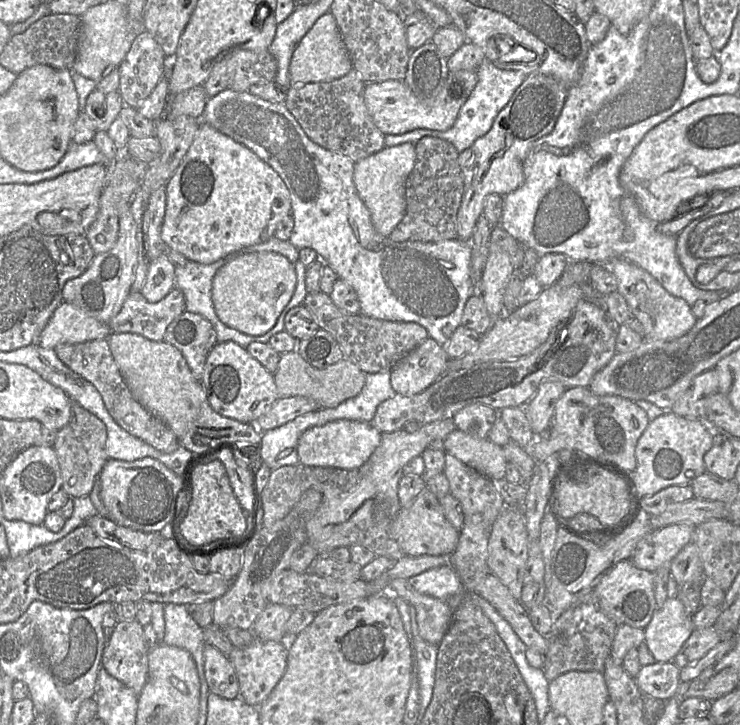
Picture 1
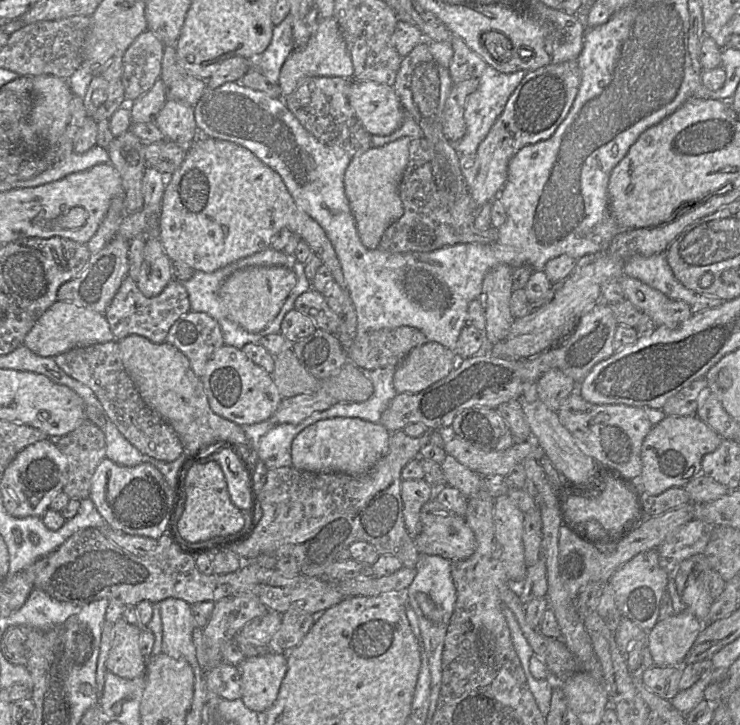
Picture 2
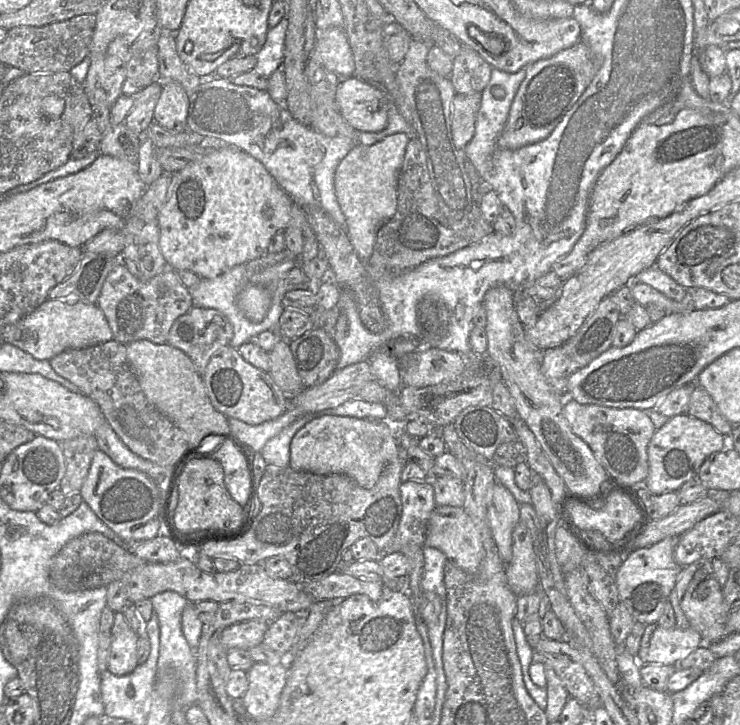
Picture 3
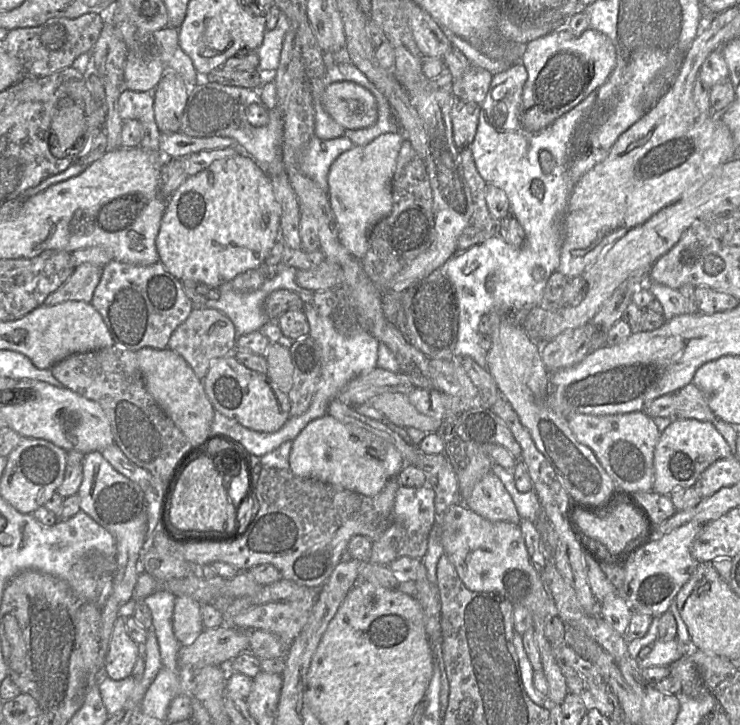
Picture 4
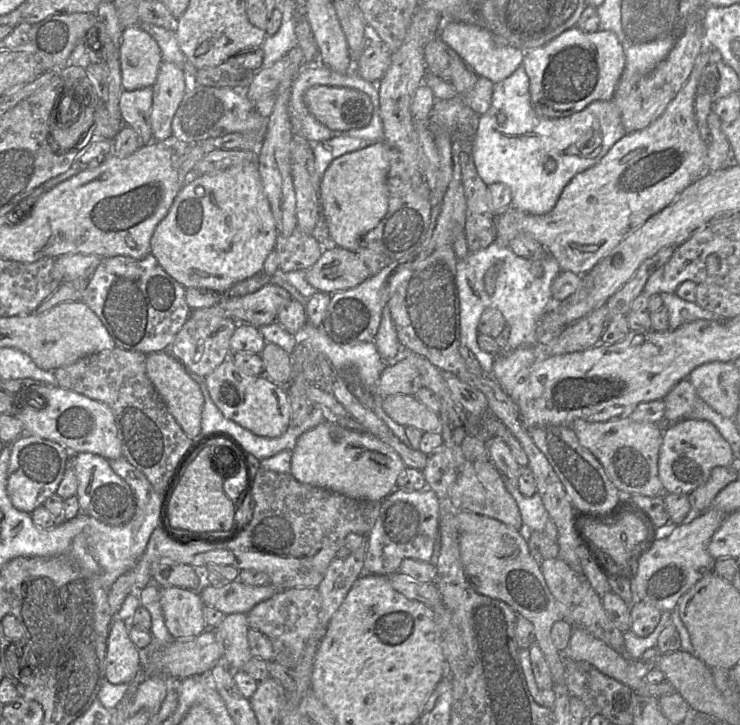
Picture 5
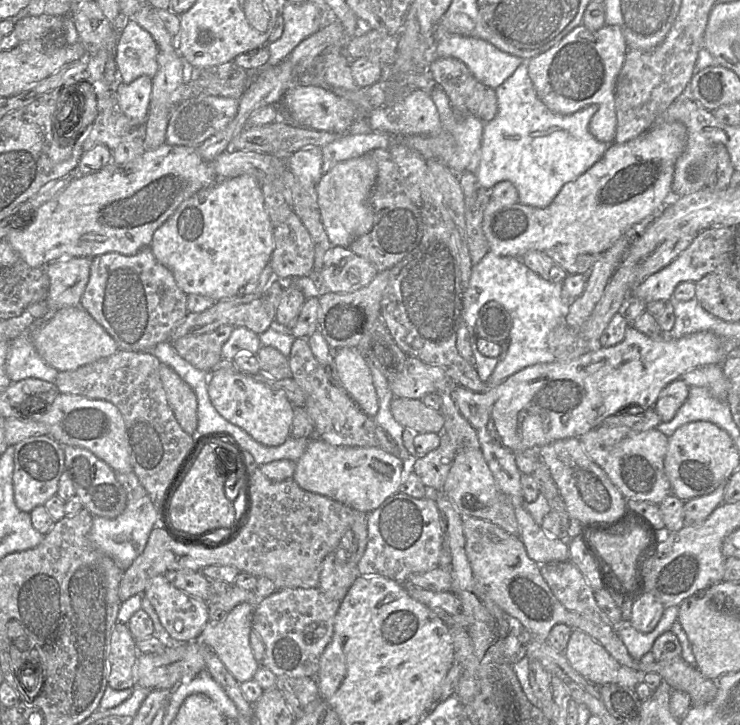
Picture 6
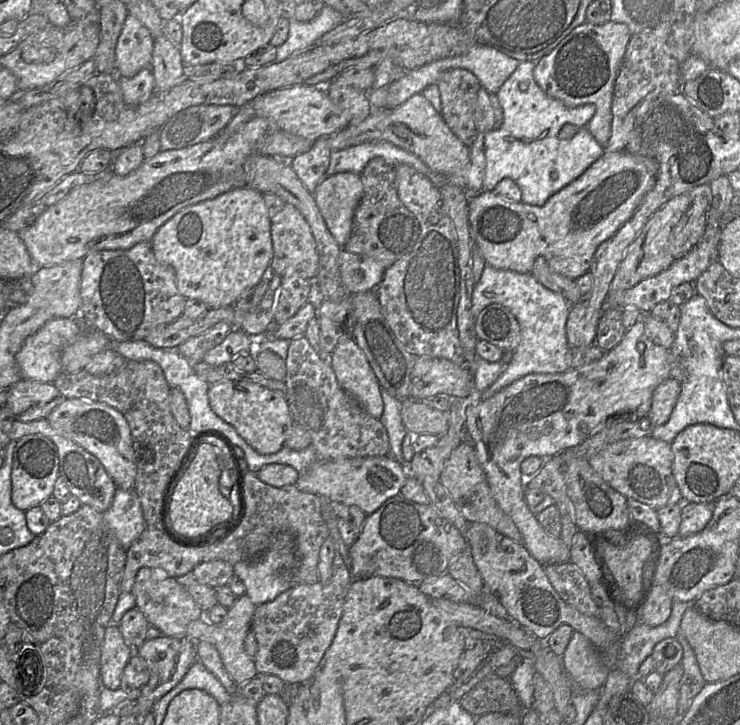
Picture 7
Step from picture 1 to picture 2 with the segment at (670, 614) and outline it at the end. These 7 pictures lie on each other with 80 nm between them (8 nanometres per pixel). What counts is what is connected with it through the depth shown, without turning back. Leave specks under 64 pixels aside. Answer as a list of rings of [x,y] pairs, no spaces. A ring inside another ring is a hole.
[[[688,609],[666,619],[658,620],[649,630],[647,644],[653,662],[659,666],[681,666],[705,624]]]

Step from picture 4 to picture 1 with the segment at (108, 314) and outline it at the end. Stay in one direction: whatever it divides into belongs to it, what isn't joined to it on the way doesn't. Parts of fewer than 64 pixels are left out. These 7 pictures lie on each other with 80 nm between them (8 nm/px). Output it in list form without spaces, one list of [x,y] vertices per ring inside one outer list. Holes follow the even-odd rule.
[[[174,287],[157,303],[148,302],[140,292],[130,292],[119,313],[109,322],[111,333],[134,333],[161,342],[167,327],[186,311],[184,294]]]

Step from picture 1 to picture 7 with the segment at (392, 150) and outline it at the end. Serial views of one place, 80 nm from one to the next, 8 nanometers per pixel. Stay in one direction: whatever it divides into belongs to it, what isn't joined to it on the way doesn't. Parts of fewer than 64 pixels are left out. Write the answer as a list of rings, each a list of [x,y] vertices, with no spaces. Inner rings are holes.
[[[352,172],[326,176],[313,193],[329,232],[342,248],[351,235],[355,210],[362,193],[360,174]]]

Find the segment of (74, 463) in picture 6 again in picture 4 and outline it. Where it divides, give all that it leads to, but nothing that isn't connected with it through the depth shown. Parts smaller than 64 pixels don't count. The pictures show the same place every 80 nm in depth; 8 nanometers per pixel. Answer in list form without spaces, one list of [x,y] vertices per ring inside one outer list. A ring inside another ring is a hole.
[[[99,451],[85,454],[83,480],[77,495],[80,510],[87,513],[97,523],[107,529],[116,539],[117,569],[113,576],[112,595],[120,604],[134,596],[134,588],[141,571],[140,561],[146,549],[147,510],[141,488],[118,471]]]

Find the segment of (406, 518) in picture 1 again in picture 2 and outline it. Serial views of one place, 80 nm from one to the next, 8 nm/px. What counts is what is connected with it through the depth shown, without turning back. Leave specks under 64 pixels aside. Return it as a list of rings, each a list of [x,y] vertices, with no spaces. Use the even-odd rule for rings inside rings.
[[[434,496],[422,506],[420,520],[421,531],[413,538],[419,554],[436,555],[452,562],[467,559],[474,553],[476,549],[474,533],[465,518],[458,516]]]

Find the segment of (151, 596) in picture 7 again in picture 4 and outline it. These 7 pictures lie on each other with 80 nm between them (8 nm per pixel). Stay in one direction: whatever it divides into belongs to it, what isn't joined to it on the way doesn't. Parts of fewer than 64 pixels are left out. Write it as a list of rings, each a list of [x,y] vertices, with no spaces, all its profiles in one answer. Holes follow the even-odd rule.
[[[182,595],[176,596],[173,611],[173,632],[181,644],[188,644],[205,628],[201,616],[202,604]]]

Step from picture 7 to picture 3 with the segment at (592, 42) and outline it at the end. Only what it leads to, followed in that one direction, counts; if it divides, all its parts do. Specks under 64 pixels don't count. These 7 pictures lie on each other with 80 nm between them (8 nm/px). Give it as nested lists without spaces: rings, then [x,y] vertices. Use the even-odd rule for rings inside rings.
[[[582,41],[560,51],[554,56],[538,60],[526,68],[526,77],[520,84],[511,104],[508,119],[498,139],[502,149],[515,150],[546,139],[568,110],[578,101],[580,96],[591,83],[598,70],[598,63],[589,48]]]

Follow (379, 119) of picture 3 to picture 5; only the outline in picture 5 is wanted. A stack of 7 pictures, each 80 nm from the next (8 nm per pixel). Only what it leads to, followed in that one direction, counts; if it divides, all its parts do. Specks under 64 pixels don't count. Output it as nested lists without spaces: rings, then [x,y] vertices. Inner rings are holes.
[[[313,86],[303,99],[309,113],[336,133],[364,128],[373,117],[370,97],[353,88]]]

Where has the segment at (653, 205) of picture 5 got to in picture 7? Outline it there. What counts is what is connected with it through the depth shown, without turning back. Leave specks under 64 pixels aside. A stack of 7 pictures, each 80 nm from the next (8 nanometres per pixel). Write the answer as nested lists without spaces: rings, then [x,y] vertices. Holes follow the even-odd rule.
[[[625,150],[618,152],[604,152],[604,154],[596,162],[594,162],[580,177],[552,195],[543,206],[529,205],[522,201],[512,202],[495,194],[494,191],[481,190],[473,194],[470,197],[468,203],[468,218],[471,238],[479,247],[481,254],[486,261],[486,264],[491,265],[494,268],[510,270],[521,274],[531,274],[535,260],[542,256],[547,260],[550,268],[554,272],[576,281],[576,279],[590,271],[591,264],[598,247],[604,241],[611,238],[621,228],[621,226],[633,216],[645,195],[653,189],[656,183],[658,170],[659,165],[654,159],[631,154]]]

